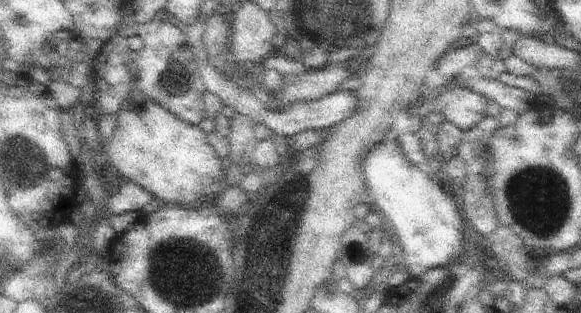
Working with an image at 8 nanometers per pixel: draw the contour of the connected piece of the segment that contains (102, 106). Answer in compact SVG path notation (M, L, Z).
M156 18L145 24L134 25L120 21L117 34L103 43L100 53L91 64L95 69L97 110L102 115L118 114L129 94L133 90L140 90L164 109L192 125L197 126L207 117L203 100L207 87L193 47L186 32L172 24Z

